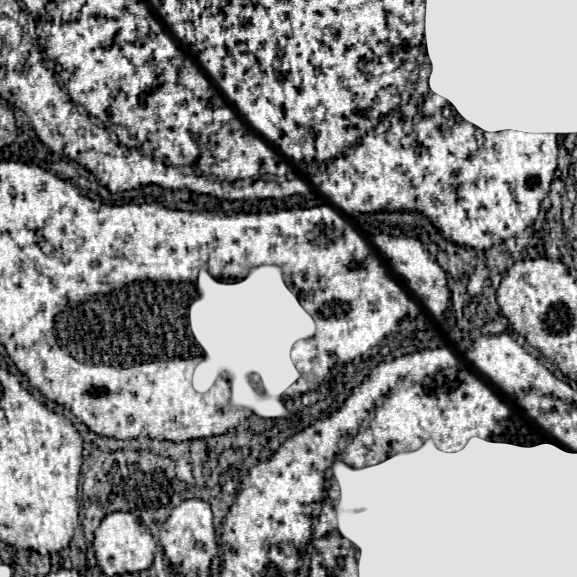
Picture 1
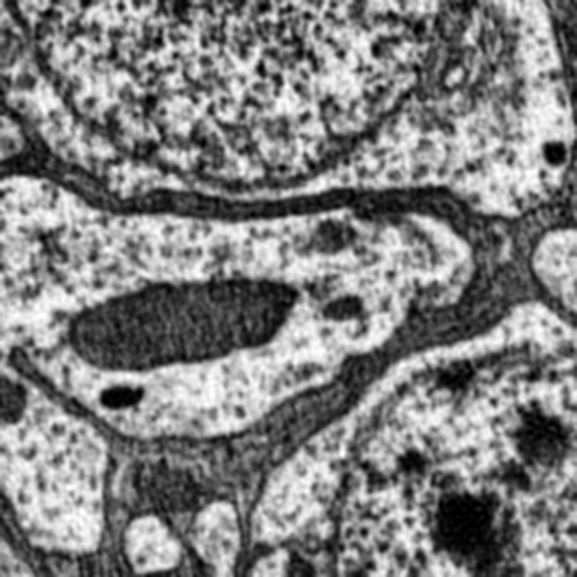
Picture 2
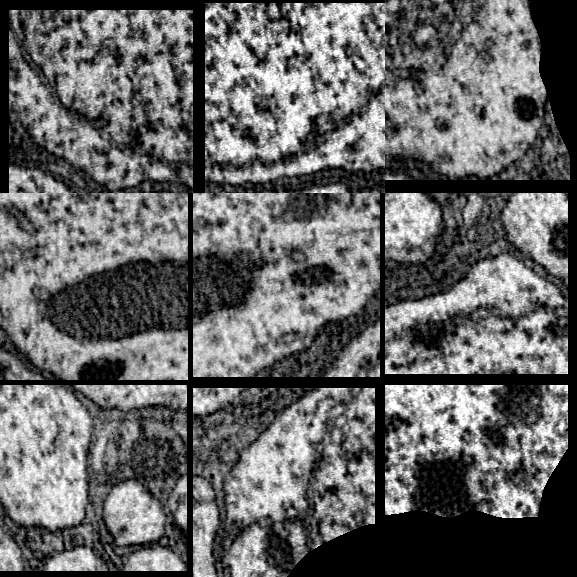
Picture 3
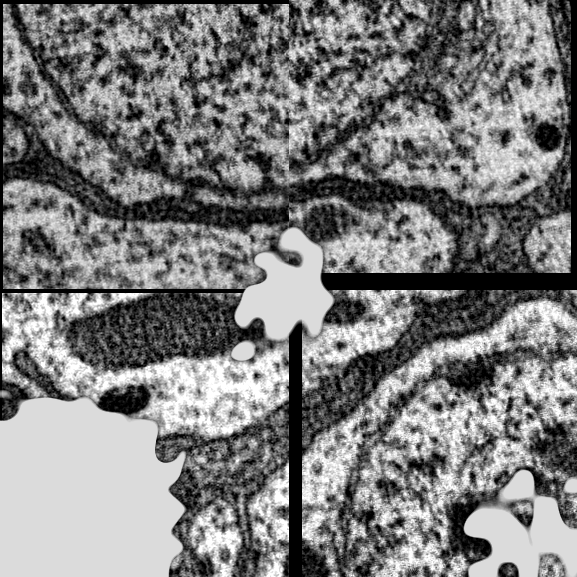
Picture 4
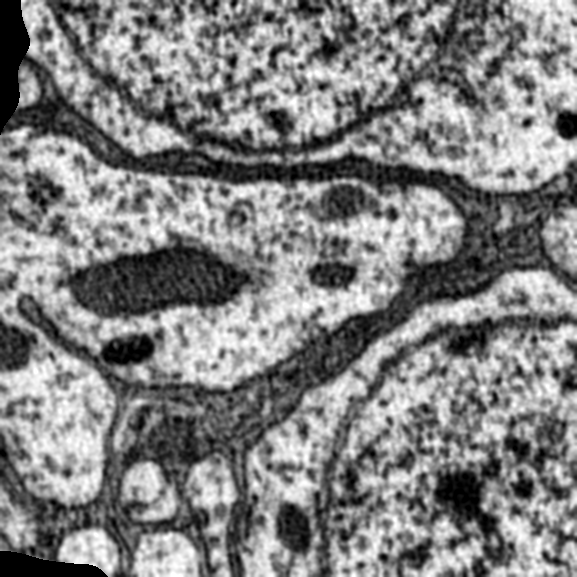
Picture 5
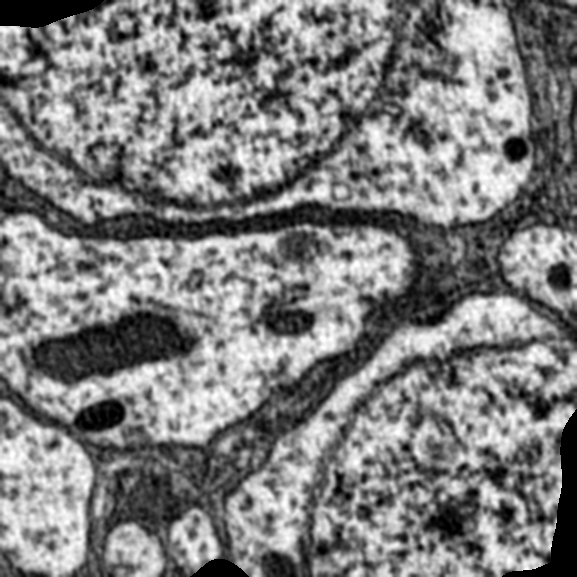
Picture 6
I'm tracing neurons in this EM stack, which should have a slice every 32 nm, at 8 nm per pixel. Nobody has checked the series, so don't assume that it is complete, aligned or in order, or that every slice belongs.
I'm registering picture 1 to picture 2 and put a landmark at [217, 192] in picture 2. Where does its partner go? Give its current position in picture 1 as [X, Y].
[208, 189]

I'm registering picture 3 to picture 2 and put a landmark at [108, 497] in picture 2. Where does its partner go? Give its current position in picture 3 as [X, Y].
[89, 469]

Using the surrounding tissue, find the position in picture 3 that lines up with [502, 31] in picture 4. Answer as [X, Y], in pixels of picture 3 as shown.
[478, 4]

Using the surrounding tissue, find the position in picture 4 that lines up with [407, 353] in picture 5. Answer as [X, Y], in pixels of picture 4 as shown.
[416, 388]

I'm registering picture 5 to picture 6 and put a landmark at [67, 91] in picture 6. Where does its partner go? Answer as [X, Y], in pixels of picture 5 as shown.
[128, 23]

